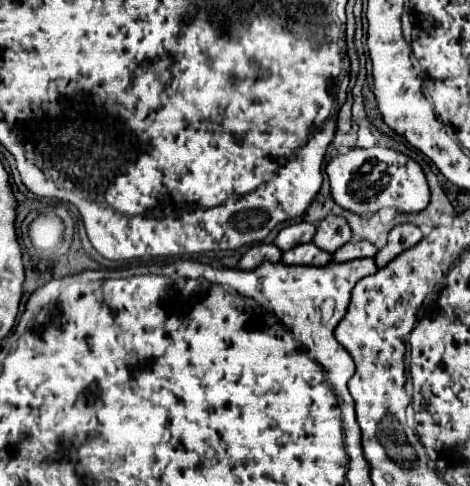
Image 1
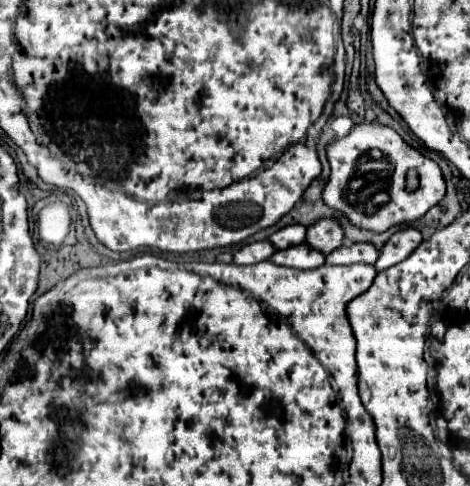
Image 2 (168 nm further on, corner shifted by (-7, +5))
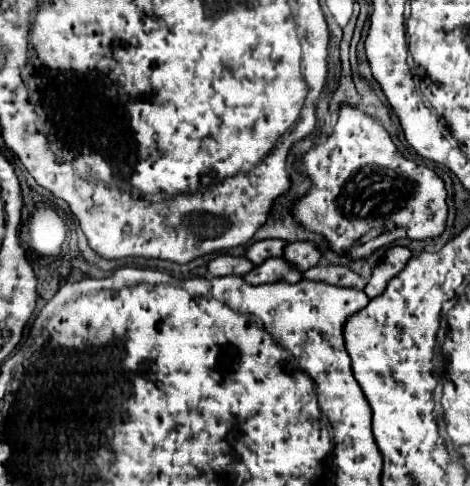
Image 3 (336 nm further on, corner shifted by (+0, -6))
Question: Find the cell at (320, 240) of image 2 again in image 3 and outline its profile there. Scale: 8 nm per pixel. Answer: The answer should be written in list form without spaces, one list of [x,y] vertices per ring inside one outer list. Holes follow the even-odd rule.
[[[291,242],[285,246],[283,256],[285,256],[285,260],[289,260],[291,264],[295,264],[301,270],[313,268],[321,260],[321,252],[319,252],[317,244],[313,244],[313,242]]]

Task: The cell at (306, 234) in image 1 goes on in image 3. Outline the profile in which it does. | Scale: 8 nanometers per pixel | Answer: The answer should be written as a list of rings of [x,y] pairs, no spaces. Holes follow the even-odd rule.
[[[261,240],[247,248],[247,258],[255,266],[259,266],[263,264],[263,260],[271,256],[283,256],[283,248],[285,248],[285,240]]]

